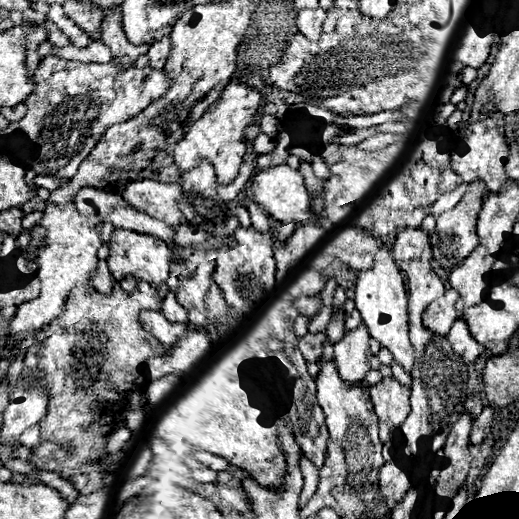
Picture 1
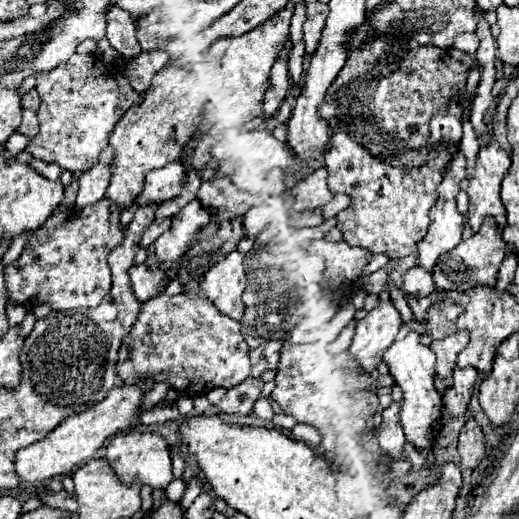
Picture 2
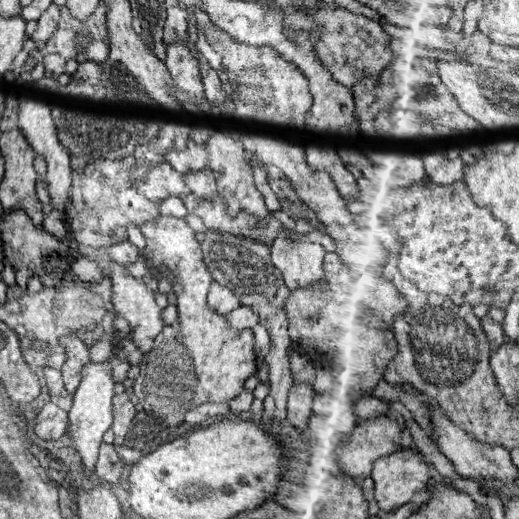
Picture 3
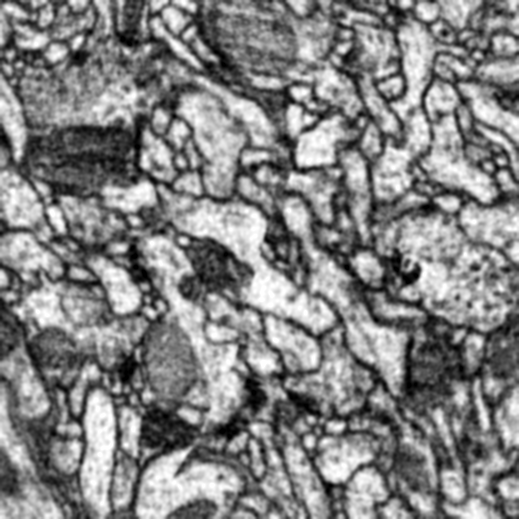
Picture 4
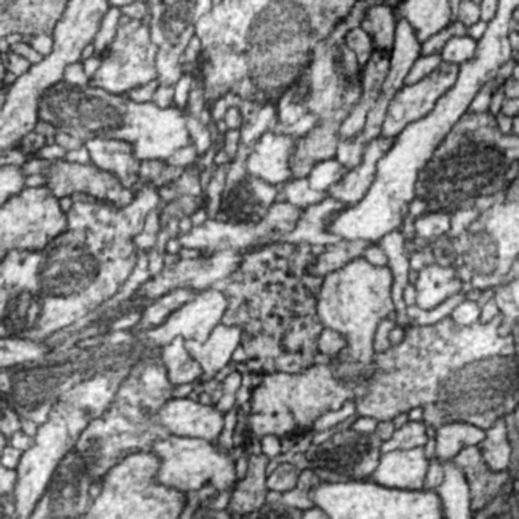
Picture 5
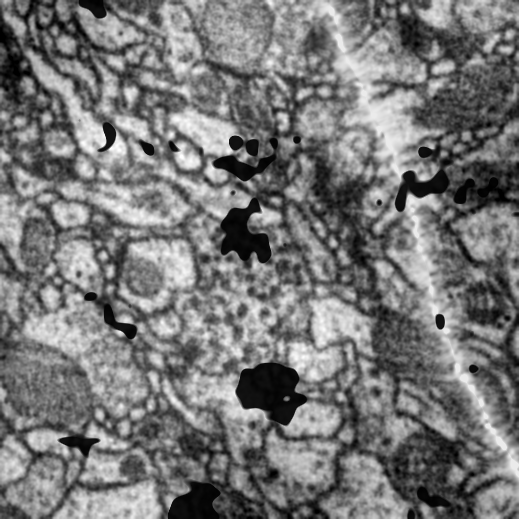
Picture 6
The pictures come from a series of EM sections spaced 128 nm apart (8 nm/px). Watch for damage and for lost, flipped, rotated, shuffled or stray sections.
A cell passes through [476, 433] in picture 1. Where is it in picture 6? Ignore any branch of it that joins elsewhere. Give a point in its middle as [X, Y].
[41, 492]

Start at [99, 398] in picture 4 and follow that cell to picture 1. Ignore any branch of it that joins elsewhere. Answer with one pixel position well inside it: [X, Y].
[381, 297]

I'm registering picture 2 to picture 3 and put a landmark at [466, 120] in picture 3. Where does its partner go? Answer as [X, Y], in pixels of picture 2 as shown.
[53, 90]

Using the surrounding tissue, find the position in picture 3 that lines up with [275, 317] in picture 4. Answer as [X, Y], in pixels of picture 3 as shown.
[287, 265]

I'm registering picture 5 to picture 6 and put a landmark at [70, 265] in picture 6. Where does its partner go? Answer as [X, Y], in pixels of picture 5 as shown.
[451, 284]

